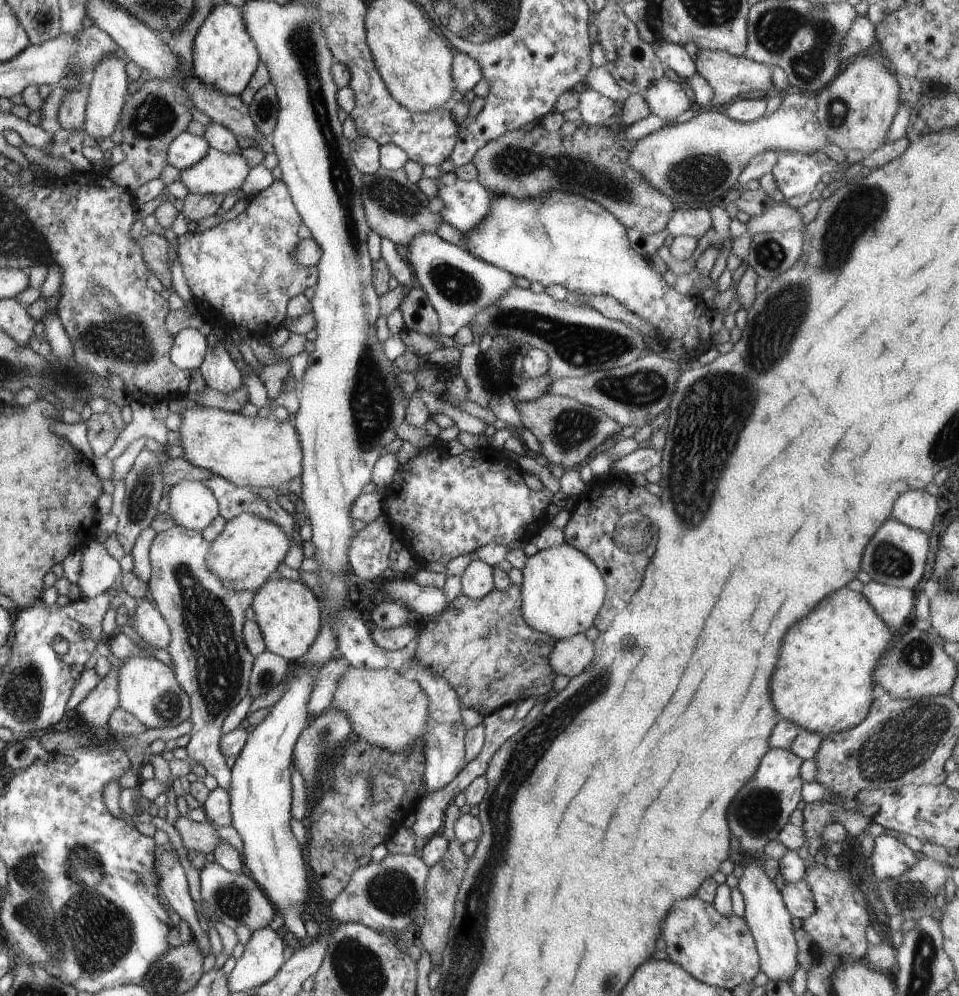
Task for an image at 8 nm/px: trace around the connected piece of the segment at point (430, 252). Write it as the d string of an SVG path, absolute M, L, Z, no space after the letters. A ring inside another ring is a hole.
M418 234L407 247L408 264L416 285L428 296L439 317L440 331L434 340L438 340L439 336L454 337L480 310L494 304L504 292L515 286L514 277L507 271L475 258L436 234Z

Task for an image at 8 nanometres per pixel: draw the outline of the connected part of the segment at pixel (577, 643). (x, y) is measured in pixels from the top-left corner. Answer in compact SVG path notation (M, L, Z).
M584 633L558 640L549 656L552 671L569 679L578 676L592 662L594 644Z

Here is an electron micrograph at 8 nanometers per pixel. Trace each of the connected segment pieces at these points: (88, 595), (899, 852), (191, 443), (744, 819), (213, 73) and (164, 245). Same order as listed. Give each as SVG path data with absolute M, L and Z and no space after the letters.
M92 541L82 550L82 568L78 587L83 599L94 599L114 587L120 564L106 552L103 543Z
M885 833L874 839L869 871L875 880L898 878L918 862L915 852L896 837Z
M213 407L187 408L179 414L182 458L194 466L230 480L235 486L278 489L304 472L304 452L292 421L280 422L275 417L255 418Z
M789 749L768 750L754 778L740 790L728 808L728 824L732 836L740 840L746 852L762 852L768 842L777 840L780 830L789 824L789 817L800 804L803 786L800 778L802 760Z
M227 2L214 6L193 41L192 69L202 78L202 82L216 86L222 94L239 96L249 87L260 63L261 54L246 27L242 8Z
M144 231L142 235L141 252L145 255L148 268L160 282L162 287L173 292L171 268L170 268L170 245L160 233Z

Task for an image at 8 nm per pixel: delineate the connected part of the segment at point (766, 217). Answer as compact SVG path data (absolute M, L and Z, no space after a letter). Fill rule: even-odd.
M784 202L775 203L774 206L770 206L770 210L764 210L760 216L752 216L746 223L746 233L751 235L790 230L804 232L806 225L800 210Z

